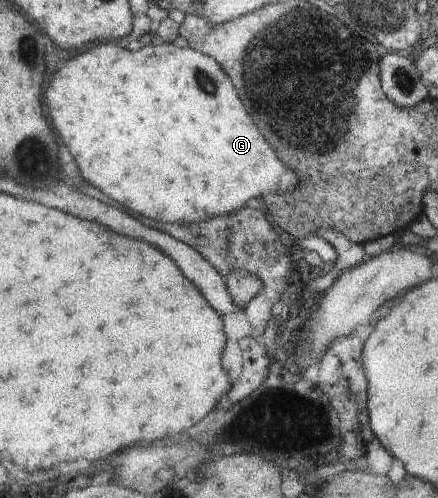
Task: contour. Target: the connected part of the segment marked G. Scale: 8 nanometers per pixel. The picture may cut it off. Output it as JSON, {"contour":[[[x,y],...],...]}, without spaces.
{"contour":[[[169,42],[140,49],[141,51],[127,51],[127,49],[113,45],[113,43],[103,43],[99,47],[93,47],[83,55],[77,55],[69,61],[63,61],[63,65],[53,75],[49,89],[45,91],[45,101],[49,105],[49,115],[55,123],[55,129],[59,131],[61,139],[71,149],[71,155],[75,157],[81,173],[87,177],[87,181],[91,185],[95,185],[97,189],[107,193],[111,199],[119,201],[121,205],[129,207],[133,213],[141,213],[145,217],[151,217],[151,219],[157,219],[157,221],[163,221],[163,223],[189,223],[189,225],[209,221],[217,215],[233,215],[235,211],[239,211],[243,207],[261,204],[267,195],[291,193],[291,189],[299,181],[297,175],[281,163],[277,153],[271,149],[271,145],[259,133],[253,119],[245,111],[245,107],[243,107],[243,103],[237,95],[235,85],[231,83],[229,77],[225,79],[225,71],[215,57],[201,53],[191,47],[177,47]]]}

